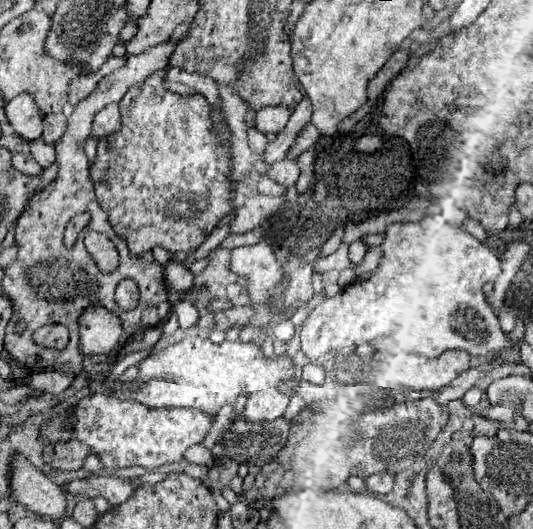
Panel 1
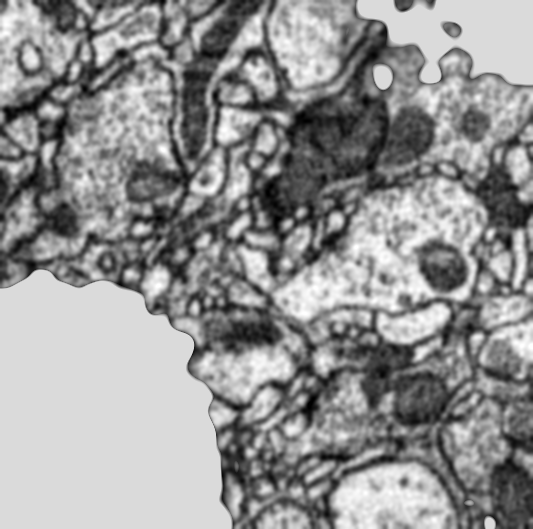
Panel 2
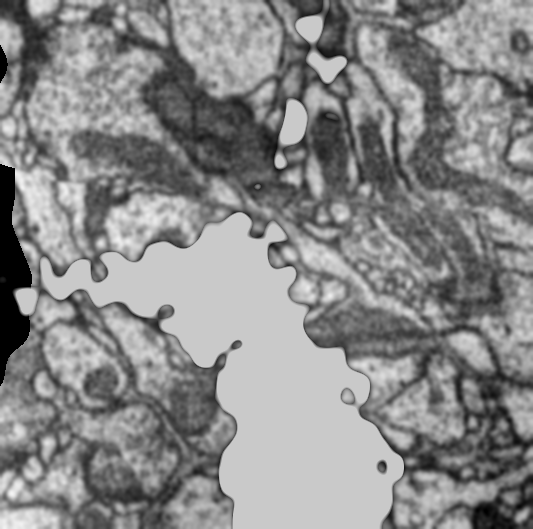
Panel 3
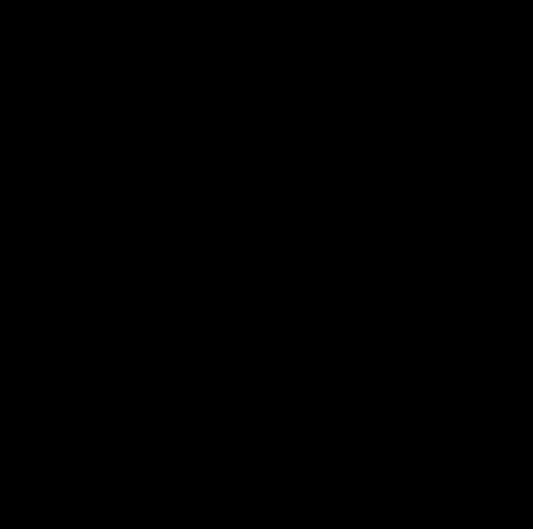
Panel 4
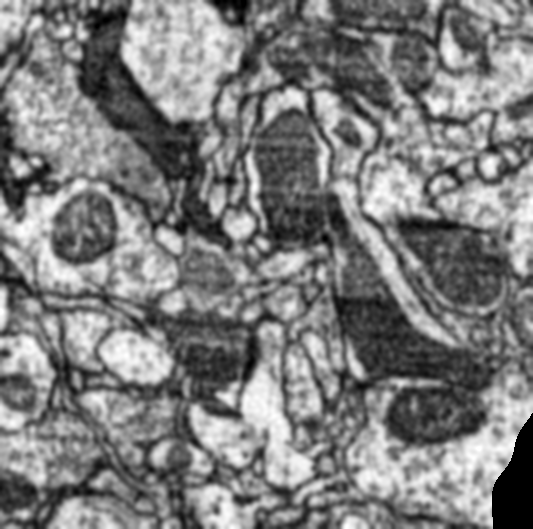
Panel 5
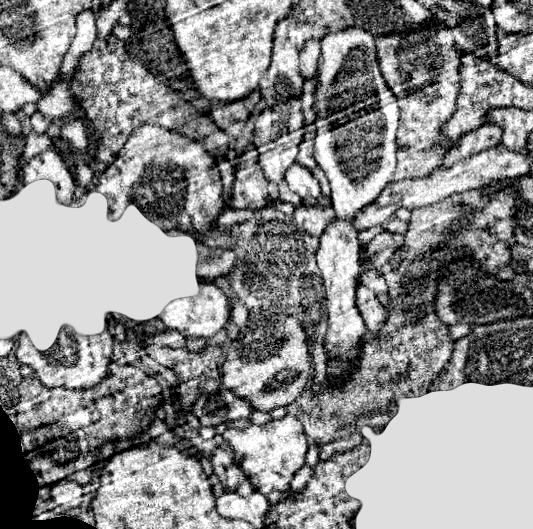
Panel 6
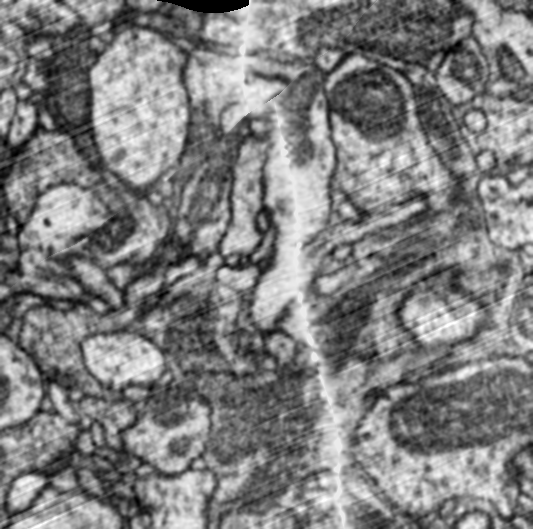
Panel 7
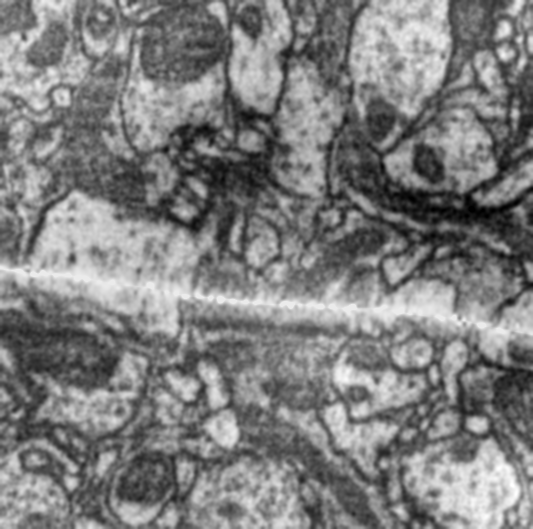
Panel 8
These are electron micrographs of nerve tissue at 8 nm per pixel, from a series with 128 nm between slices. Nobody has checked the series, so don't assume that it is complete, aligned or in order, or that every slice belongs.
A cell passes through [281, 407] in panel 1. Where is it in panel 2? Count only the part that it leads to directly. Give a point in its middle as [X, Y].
[266, 401]

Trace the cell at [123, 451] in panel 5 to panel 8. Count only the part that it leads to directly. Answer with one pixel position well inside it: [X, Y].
[418, 354]

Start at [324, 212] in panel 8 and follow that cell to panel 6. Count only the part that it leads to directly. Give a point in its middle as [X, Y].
[314, 219]

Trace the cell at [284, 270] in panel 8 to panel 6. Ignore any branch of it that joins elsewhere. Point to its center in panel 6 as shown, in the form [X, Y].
[374, 314]

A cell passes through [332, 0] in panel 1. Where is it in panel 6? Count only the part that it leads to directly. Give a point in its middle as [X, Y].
[223, 16]

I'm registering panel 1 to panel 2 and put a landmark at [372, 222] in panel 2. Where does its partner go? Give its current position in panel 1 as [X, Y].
[393, 252]

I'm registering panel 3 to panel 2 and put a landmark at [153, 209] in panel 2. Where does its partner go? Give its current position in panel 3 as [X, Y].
[409, 197]

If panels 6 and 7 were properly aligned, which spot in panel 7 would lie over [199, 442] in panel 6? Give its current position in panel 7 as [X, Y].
[117, 490]

